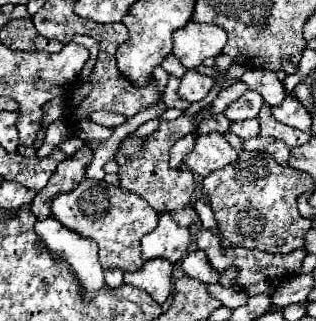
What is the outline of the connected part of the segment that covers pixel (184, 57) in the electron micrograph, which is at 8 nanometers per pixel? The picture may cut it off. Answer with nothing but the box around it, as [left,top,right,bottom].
[173,21,227,69]

